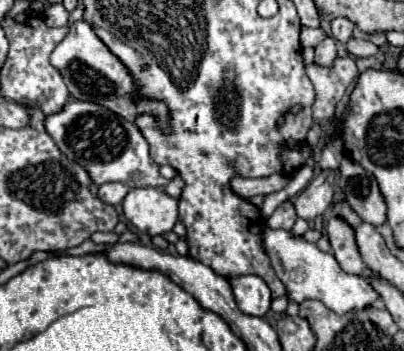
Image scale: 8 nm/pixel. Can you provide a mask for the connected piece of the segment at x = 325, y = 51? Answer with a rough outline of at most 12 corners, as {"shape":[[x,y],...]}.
{"shape":[[328,36],[316,46],[318,66],[332,66],[336,44]]}

